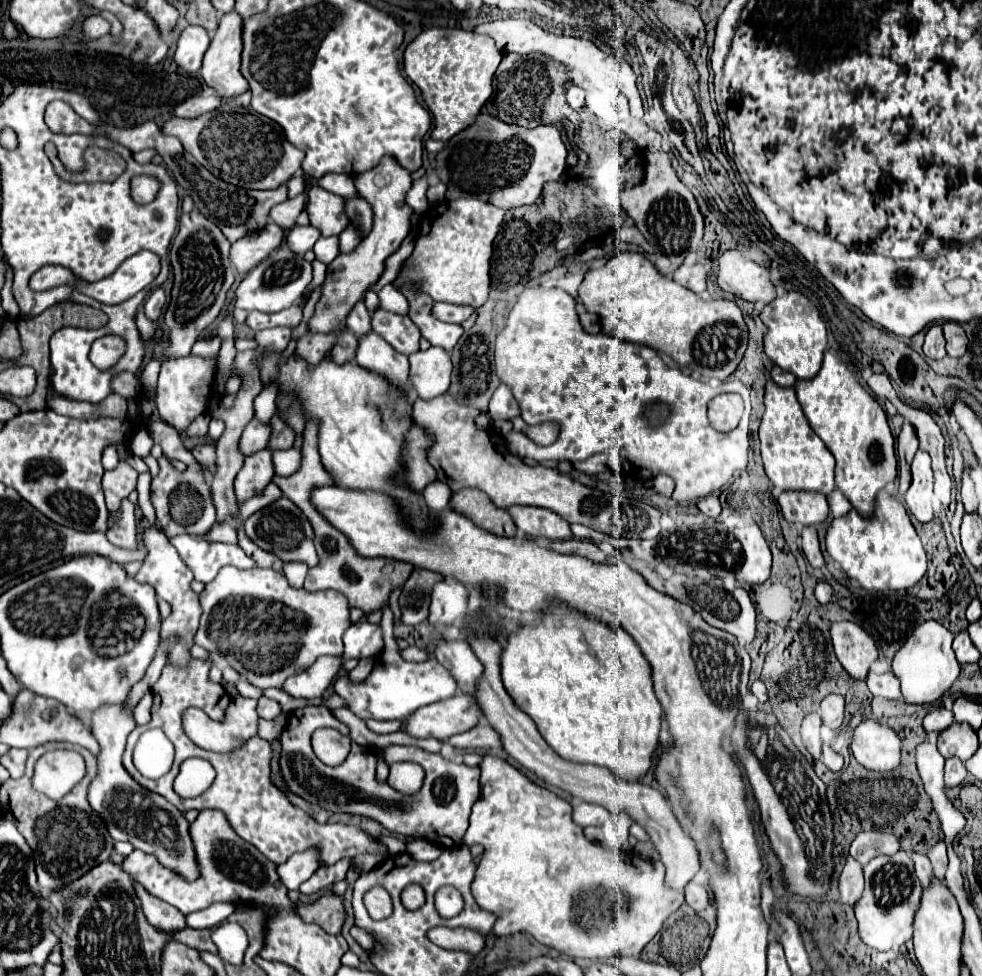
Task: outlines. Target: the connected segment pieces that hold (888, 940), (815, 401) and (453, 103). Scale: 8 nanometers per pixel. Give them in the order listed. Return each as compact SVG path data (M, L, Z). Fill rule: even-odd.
M898 850L892 856L876 856L864 868L866 888L860 902L854 906L858 932L866 946L876 950L892 950L912 938L912 920L920 906L922 886L914 876L914 864L908 852Z
M829 350L824 354L820 372L810 382L798 380L796 394L808 424L836 458L838 490L852 502L862 518L870 518L878 490L896 478L898 468L894 438L882 406L862 388L847 364Z
M456 28L424 30L404 52L404 72L422 90L424 102L434 116L430 138L446 142L454 134L468 128L492 96L492 76L503 52L498 52L490 36Z

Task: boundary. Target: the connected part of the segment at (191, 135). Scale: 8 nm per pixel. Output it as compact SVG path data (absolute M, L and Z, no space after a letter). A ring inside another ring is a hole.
M230 102L194 120L170 118L164 122L162 132L180 138L184 150L190 152L208 172L240 188L278 188L300 170L304 160L304 152L286 140L284 130L274 120L254 112L252 108L232 108Z

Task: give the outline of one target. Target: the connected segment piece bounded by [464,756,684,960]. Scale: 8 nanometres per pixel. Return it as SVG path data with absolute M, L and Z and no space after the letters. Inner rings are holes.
M484 756L482 764L480 764L480 770L482 770L482 794L480 798L476 800L476 804L472 806L472 816L470 816L470 828L464 836L464 844L466 846L472 846L472 844L480 844L484 846L484 854L478 862L478 868L476 868L476 878L472 882L472 894L476 898L476 902L498 916L496 924L494 924L494 934L496 936L510 936L510 934L516 934L516 932L526 932L530 936L534 936L540 944L544 946L550 946L554 950L558 950L560 954L566 954L570 958L582 958L582 960L608 960L612 956L640 956L642 948L658 934L658 930L662 928L664 920L680 908L680 904L684 902L684 896L674 892L674 890L666 890L664 886L664 872L666 868L662 866L660 860L642 860L640 854L634 854L634 852L610 852L606 848L602 848L600 844L596 842L590 842L584 832L582 832L582 826L574 824L572 822L572 806L570 802L558 798L554 792L546 790L546 788L540 788L536 786L534 782L530 782L524 774L520 774L514 766L510 766L506 760L502 758L496 758L496 756Z

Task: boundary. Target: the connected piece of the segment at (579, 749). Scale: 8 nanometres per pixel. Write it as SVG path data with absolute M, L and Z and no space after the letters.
M562 610L542 614L540 624L520 626L508 638L502 652L502 680L514 704L536 722L542 738L564 760L604 766L628 782L638 782L654 766L662 706L654 694L646 658L622 630L610 630L610 626L598 626L590 618L562 614Z

